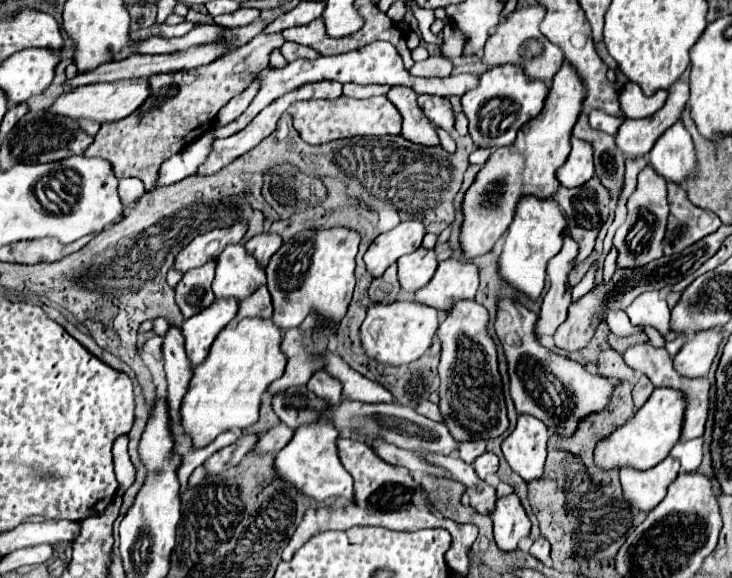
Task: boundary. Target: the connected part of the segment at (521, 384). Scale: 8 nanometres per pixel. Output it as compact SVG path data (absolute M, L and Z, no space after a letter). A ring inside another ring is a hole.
M500 300L498 316L496 316L496 334L504 346L508 358L508 374L510 374L510 394L516 404L518 414L532 414L546 422L548 428L560 432L562 436L570 436L574 432L576 422L590 412L602 410L608 404L614 382L604 376L590 374L578 362L550 352L536 338L536 322L538 314L526 310L520 304L510 300Z

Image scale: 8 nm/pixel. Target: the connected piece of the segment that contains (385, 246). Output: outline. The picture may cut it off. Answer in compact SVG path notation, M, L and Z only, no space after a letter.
M418 220L400 222L394 230L380 234L364 254L366 270L370 276L382 276L400 256L416 250L422 244L424 226Z

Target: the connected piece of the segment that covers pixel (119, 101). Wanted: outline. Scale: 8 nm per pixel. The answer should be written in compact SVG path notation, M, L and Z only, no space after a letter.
M138 78L138 80L118 80L118 82L110 82L110 84L86 84L80 88L72 88L64 94L60 94L56 98L56 102L46 110L50 114L58 114L58 116L66 116L66 118L74 118L74 120L94 120L94 122L112 122L112 120L122 120L128 114L132 114L148 96L150 88L148 88L148 80L146 78Z

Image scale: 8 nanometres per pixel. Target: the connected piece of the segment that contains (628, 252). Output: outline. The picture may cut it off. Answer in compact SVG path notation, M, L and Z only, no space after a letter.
M648 164L638 174L636 192L628 198L628 218L616 230L614 246L618 248L618 266L634 268L642 266L650 260L662 256L662 238L666 232L666 218L668 218L668 200L666 200L666 180L658 176L658 172Z

